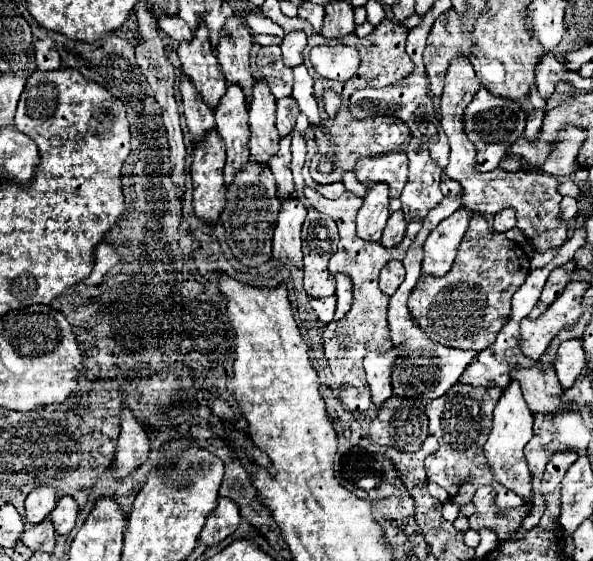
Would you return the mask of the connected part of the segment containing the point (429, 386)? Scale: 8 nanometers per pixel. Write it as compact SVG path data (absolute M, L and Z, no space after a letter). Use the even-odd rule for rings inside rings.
M445 197L438 206L429 211L429 215L423 221L423 227L419 231L419 235L413 239L411 247L407 249L403 265L405 265L405 279L399 285L399 289L391 295L389 299L389 329L391 329L391 339L393 345L403 345L405 353L399 355L399 359L395 361L395 373L393 373L393 393L399 397L421 397L421 399L435 399L445 395L461 377L461 373L465 371L465 361L471 361L471 351L461 351L461 349L449 349L443 347L435 341L431 341L421 327L415 327L415 323L409 317L409 309L407 309L407 299L419 279L419 271L421 271L421 261L423 261L423 243L427 239L427 235L435 229L437 223L441 223L456 210L461 207L458 199L449 199Z

